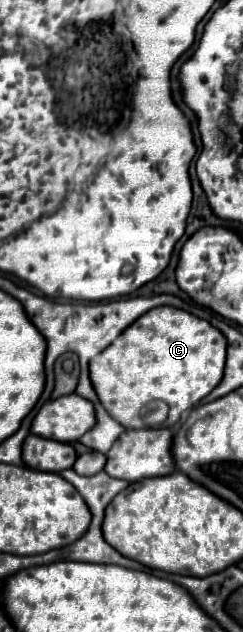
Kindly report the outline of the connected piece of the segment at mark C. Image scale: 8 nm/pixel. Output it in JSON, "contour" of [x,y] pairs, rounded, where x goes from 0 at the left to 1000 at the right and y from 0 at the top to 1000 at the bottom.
{"contour":[[[642,486],[535,514],[502,533],[477,533],[453,552],[428,552],[370,571],[370,600],[453,660],[519,679],[593,676],[576,647],[634,631],[691,638],[708,650],[691,653],[683,672],[708,672],[914,603],[922,571],[930,533],[889,517],[774,492]]]}

